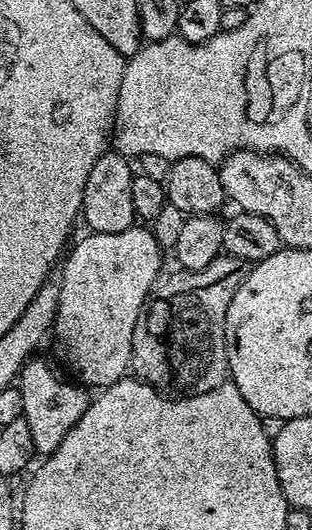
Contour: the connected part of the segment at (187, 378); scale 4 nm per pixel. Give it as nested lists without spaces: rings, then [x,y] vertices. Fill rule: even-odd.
[[[223,253],[204,269],[178,269],[175,275],[165,276],[140,309],[140,317],[136,317],[130,358],[133,374],[167,397],[208,393],[227,382],[228,305],[232,305],[236,289],[246,280],[247,270],[245,262]]]

